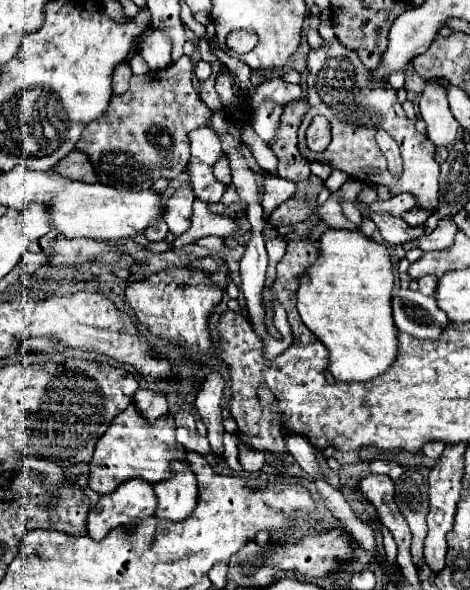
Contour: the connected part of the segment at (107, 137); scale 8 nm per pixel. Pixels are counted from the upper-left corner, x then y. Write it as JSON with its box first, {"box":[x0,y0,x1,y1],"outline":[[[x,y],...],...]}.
{"box":[77,56,211,190],"outline":[[[183,56],[175,64],[165,70],[153,70],[141,76],[131,76],[131,86],[123,96],[113,96],[109,108],[101,114],[101,118],[89,122],[85,126],[81,140],[77,142],[77,150],[85,152],[93,164],[93,170],[99,182],[109,186],[117,186],[117,190],[147,190],[159,178],[175,178],[187,168],[189,160],[189,130],[209,124],[211,110],[199,100],[195,88],[191,84],[193,62],[189,56]]]}

